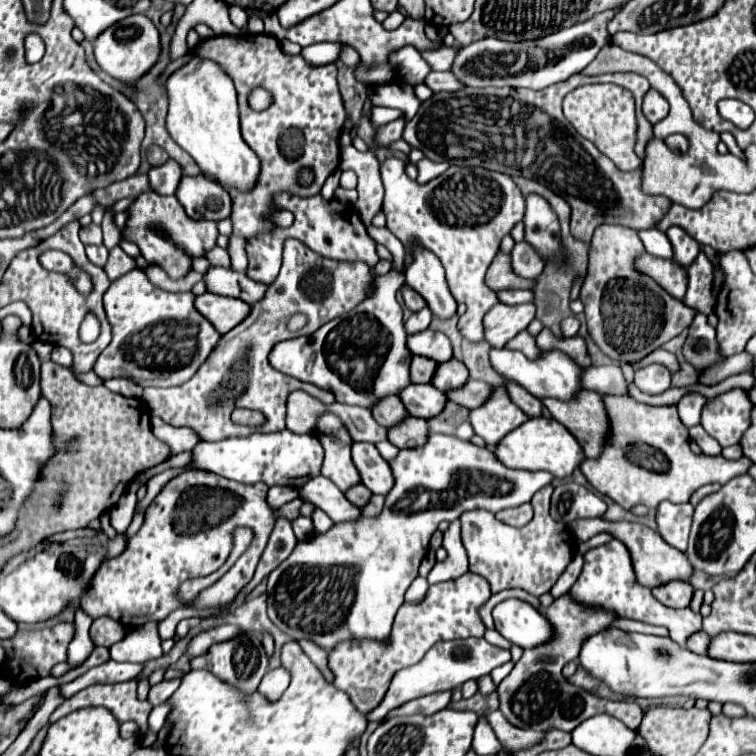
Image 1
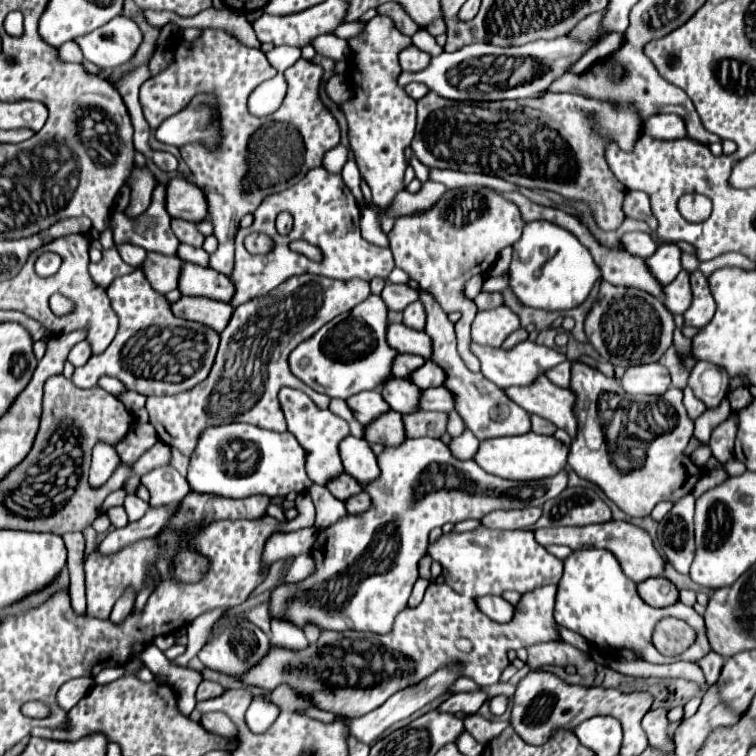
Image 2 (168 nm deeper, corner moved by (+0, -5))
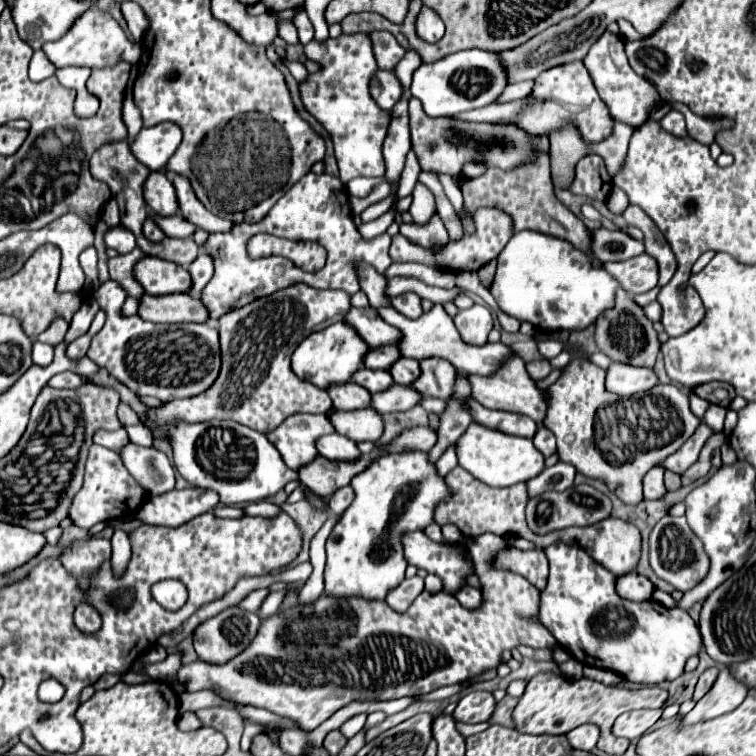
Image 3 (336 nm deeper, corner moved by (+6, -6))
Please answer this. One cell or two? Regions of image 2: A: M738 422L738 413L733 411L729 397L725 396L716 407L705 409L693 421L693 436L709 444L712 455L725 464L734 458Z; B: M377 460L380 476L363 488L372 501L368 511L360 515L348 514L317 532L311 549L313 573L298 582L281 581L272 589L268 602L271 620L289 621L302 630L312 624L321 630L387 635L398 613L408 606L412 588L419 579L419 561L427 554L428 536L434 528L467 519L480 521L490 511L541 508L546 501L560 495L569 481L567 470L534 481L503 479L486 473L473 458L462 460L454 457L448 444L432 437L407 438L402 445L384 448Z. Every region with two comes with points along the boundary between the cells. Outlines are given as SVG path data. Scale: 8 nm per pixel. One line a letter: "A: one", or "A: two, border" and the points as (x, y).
A: two, border (732, 410), (711, 431), (708, 439), (709, 443)
B: one

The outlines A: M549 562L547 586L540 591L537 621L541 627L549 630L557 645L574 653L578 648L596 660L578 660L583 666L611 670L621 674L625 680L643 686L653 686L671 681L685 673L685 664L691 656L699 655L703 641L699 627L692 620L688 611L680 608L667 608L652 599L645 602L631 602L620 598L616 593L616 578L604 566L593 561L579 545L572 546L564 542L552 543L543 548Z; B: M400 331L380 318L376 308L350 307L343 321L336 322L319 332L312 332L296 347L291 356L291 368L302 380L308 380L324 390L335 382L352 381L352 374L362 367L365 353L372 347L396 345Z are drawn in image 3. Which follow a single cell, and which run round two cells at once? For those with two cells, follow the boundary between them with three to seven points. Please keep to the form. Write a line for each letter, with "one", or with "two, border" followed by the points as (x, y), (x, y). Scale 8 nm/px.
A: one
B: two, border (343, 320), (367, 343), (369, 348)

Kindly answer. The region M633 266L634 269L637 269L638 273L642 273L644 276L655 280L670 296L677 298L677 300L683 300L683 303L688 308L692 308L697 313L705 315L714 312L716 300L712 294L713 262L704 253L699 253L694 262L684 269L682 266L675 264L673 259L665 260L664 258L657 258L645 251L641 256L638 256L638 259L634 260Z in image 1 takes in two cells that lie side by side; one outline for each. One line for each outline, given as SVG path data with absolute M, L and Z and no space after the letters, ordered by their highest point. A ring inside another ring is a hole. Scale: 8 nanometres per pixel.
M645 251L634 260L633 266L638 273L655 280L673 298L684 298L687 287L686 270L675 264L673 259L657 258Z
M699 253L694 262L685 268L687 287L683 303L697 313L709 315L714 312L716 303L712 294L713 262L704 253Z

